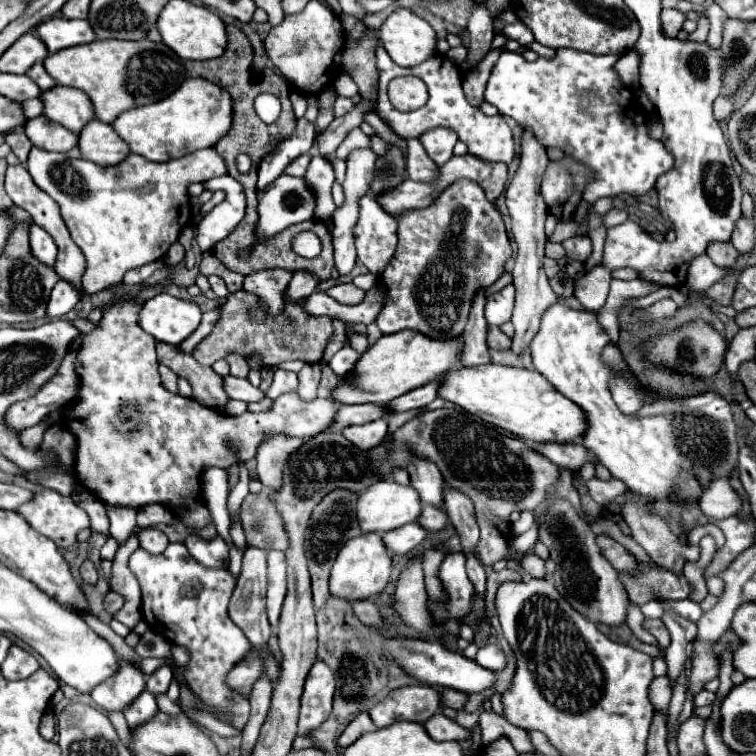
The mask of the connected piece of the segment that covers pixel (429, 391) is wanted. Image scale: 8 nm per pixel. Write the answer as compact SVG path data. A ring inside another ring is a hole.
M434 380L434 382L426 384L426 386L420 386L420 388L414 388L414 390L406 392L406 394L402 394L402 396L398 396L396 400L390 400L390 402L386 402L386 404L390 404L390 406L396 408L394 414L422 408L422 406L430 404L430 402L438 396L438 386L440 386L440 382Z

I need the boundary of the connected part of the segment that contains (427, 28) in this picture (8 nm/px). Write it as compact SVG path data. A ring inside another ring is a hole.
M398 8L386 18L378 32L378 40L390 58L404 68L414 68L438 54L436 32L432 26L406 8Z

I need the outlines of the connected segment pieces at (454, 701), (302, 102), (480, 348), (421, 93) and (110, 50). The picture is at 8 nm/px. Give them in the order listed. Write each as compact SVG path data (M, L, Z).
M444 690L442 692L442 700L440 700L440 706L450 706L454 710L462 710L464 708L464 702L466 702L466 694L458 692L458 690Z
M292 90L290 102L292 102L292 108L294 108L294 112L296 112L296 118L302 118L304 112L306 112L306 98L300 96L296 90Z
M484 290L478 292L480 296L474 296L474 304L470 308L470 320L466 324L464 332L464 350L460 354L458 366L478 366L478 364L488 364L490 354L486 346L486 328L488 322L484 318L484 304L486 304L486 294Z
M394 78L388 86L388 96L392 105L399 111L403 107L422 107L428 100L428 90L418 78Z
M94 40L50 54L44 60L44 68L58 84L84 90L94 104L96 118L108 124L126 110L164 100L186 80L184 60L174 50L166 48L164 42L156 44L150 40Z

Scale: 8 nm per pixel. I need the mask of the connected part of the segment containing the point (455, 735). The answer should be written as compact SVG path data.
M442 712L434 714L428 722L424 722L424 728L434 740L456 740L458 742L458 740L470 738L470 730L462 728L456 720L444 716Z

